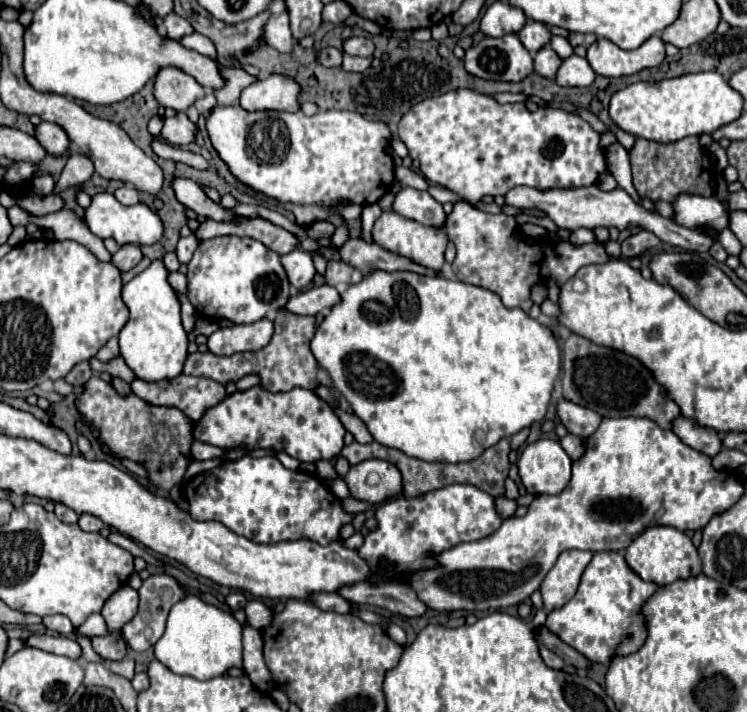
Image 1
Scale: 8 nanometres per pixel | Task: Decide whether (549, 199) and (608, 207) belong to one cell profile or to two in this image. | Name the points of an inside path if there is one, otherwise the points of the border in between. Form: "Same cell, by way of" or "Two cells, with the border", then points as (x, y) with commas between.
Same cell, by way of (574, 204)

